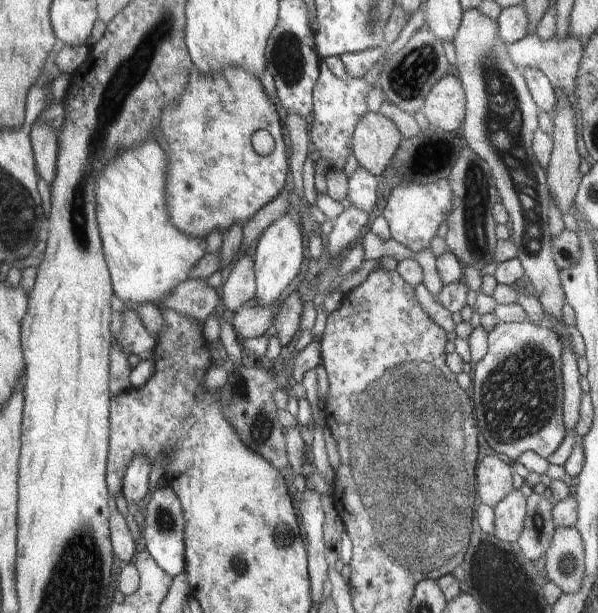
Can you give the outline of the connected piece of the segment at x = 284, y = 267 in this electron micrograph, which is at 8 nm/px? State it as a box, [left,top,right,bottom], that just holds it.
[254,212,305,306]

